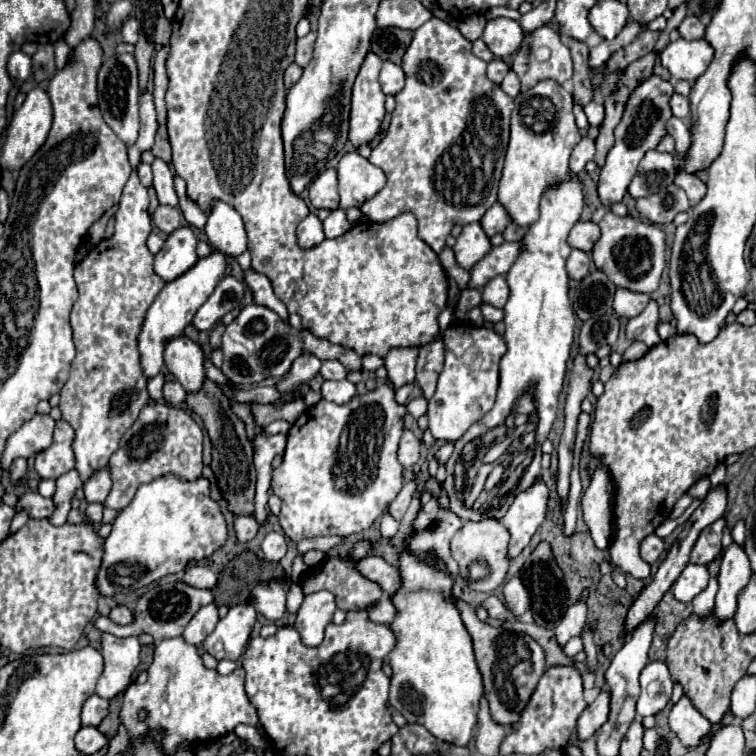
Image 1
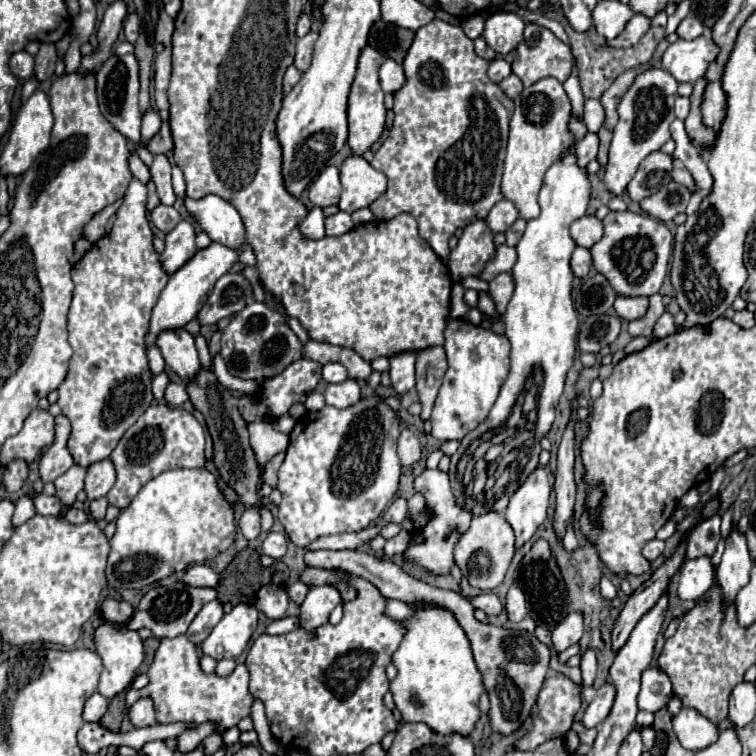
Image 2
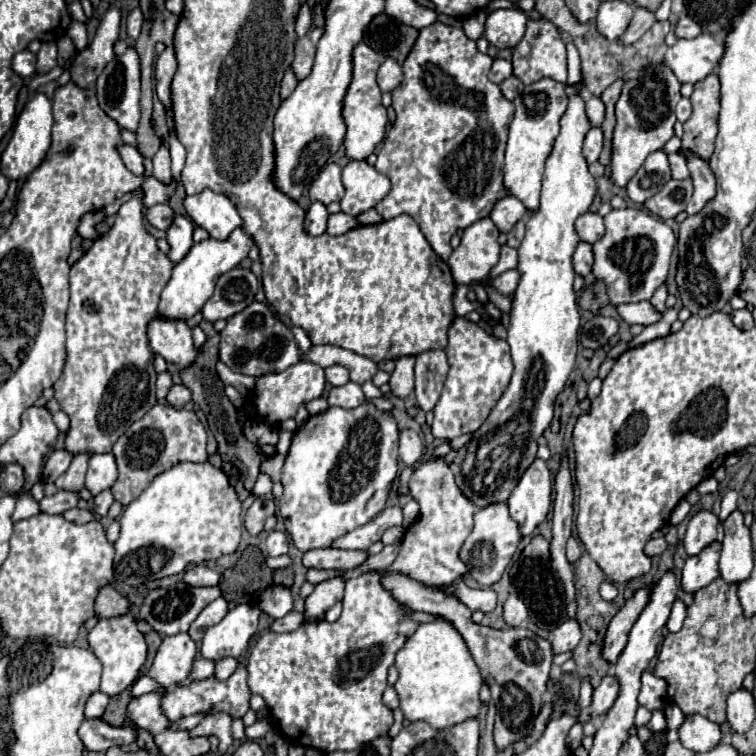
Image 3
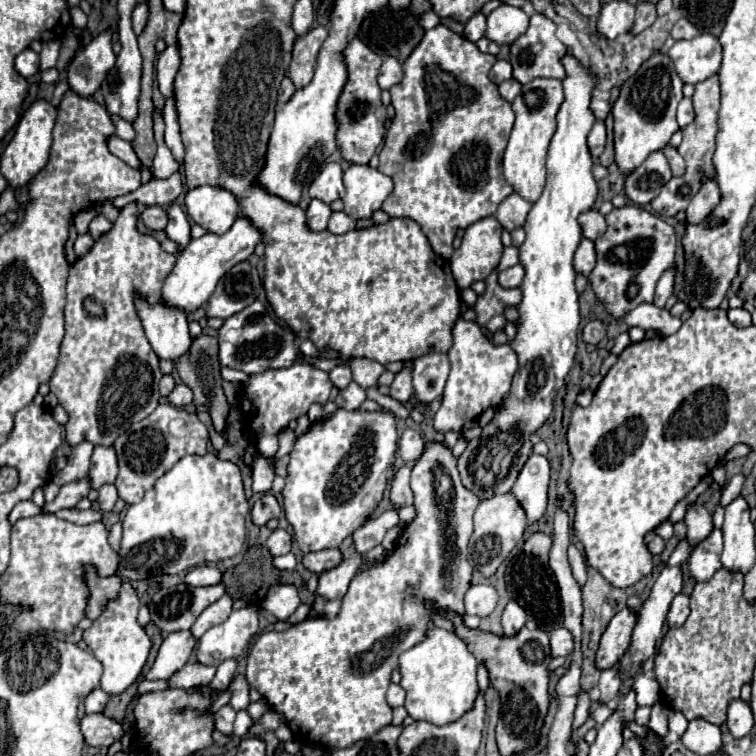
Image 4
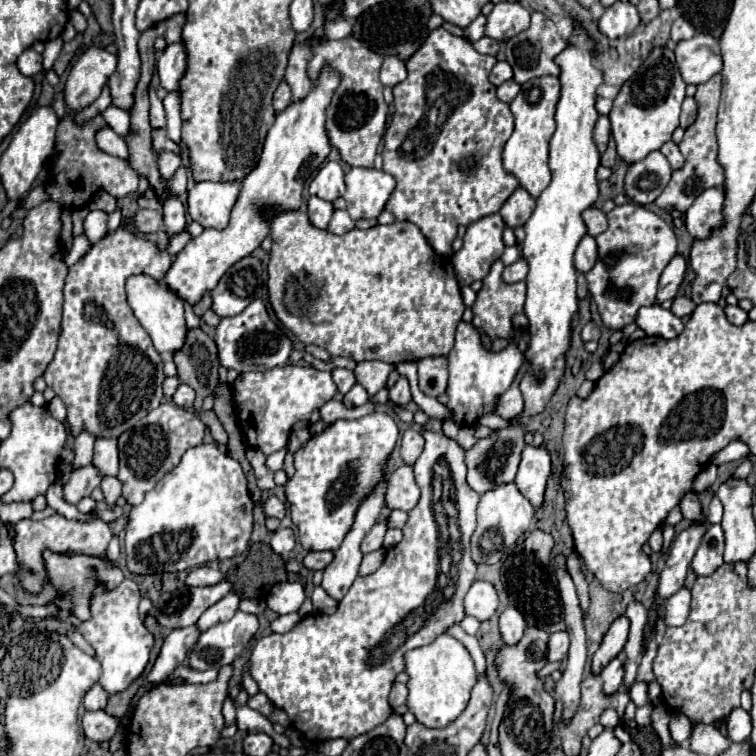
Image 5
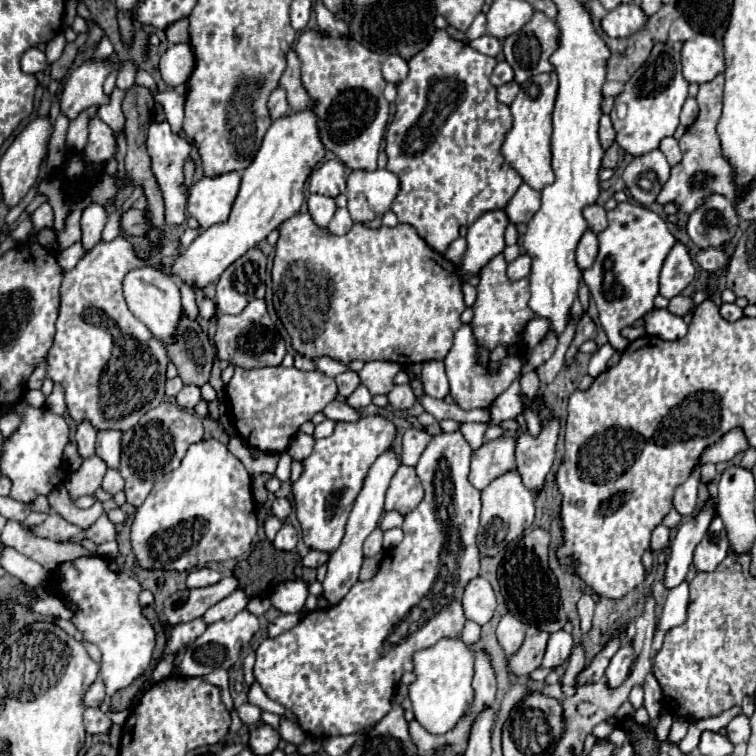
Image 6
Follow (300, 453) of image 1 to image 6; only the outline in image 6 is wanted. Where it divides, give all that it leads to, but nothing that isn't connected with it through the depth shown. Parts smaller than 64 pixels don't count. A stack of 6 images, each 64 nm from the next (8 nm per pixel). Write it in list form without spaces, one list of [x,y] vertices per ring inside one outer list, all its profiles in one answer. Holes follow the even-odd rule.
[[[366,416],[358,422],[336,422],[332,436],[316,440],[312,454],[302,460],[302,474],[292,482],[294,510],[302,528],[302,540],[312,550],[334,552],[342,538],[344,528],[356,496],[362,490],[364,478],[374,460],[384,454],[396,438],[396,426],[380,416]]]

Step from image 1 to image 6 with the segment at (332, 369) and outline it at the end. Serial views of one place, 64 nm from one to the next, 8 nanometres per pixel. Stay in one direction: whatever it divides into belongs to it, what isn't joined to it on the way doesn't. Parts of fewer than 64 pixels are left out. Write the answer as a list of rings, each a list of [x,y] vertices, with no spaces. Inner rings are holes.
[[[346,370],[346,372],[336,376],[336,384],[338,384],[338,394],[346,398],[346,396],[350,396],[356,390],[356,386],[360,384],[360,378],[358,378],[356,372]]]

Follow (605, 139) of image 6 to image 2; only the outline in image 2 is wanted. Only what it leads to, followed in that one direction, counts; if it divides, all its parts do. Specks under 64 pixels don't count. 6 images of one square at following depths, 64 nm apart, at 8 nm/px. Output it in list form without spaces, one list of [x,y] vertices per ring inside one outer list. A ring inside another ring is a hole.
[[[588,132],[578,144],[576,144],[576,164],[580,164],[580,168],[586,168],[586,164],[590,160],[594,160],[598,154],[598,136]]]

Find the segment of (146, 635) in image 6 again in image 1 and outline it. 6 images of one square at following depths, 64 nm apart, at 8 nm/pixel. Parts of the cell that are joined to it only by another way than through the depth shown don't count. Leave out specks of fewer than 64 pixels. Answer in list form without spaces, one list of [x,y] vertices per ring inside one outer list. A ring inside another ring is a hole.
[[[102,634],[102,656],[104,672],[98,678],[96,694],[112,700],[128,688],[132,674],[140,664],[140,642],[134,636],[116,638],[112,634]]]

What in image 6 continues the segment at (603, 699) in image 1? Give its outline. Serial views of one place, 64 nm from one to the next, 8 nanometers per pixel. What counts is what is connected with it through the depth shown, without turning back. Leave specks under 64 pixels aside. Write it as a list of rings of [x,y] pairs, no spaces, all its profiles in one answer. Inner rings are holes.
[[[626,644],[616,652],[616,656],[610,660],[604,672],[608,688],[618,688],[628,678],[632,664],[634,664],[634,648],[632,644]]]

